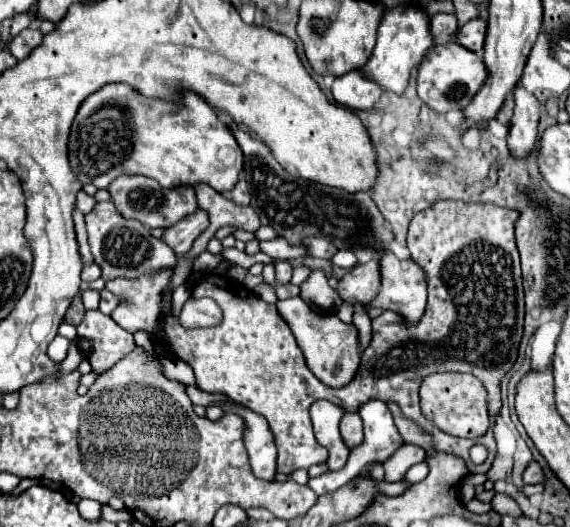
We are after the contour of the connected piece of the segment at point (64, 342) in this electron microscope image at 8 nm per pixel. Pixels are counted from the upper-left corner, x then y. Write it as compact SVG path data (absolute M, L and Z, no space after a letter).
M56 337L50 345L48 345L48 357L56 363L56 361L64 361L66 359L66 351L68 351L70 341L66 337Z

